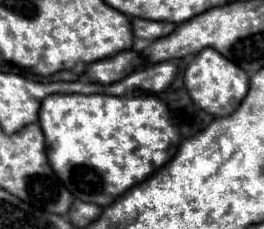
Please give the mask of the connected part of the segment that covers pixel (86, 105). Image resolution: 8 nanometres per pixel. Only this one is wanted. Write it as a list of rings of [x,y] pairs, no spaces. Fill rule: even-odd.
[[[49,95],[43,99],[39,109],[39,125],[45,133],[47,157],[65,183],[65,187],[81,201],[95,203],[99,207],[109,207],[117,197],[129,191],[133,185],[141,183],[153,175],[159,167],[171,161],[175,155],[181,133],[173,123],[169,107],[157,95],[137,95],[137,97],[113,97],[113,95]]]

